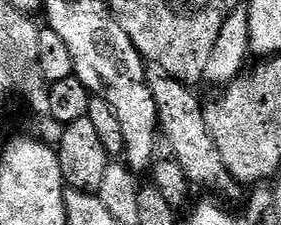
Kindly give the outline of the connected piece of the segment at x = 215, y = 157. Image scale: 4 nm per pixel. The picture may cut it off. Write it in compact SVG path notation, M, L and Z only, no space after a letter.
M155 63L147 64L146 80L153 93L153 99L156 101L161 136L171 142L174 157L180 163L188 182L197 188L200 186L218 191L222 196L230 199L238 198L240 190L242 190L241 184L232 177L230 170L224 165L220 151L217 149L211 133L208 132L203 102L198 101L191 92L193 90L187 84L172 78Z

